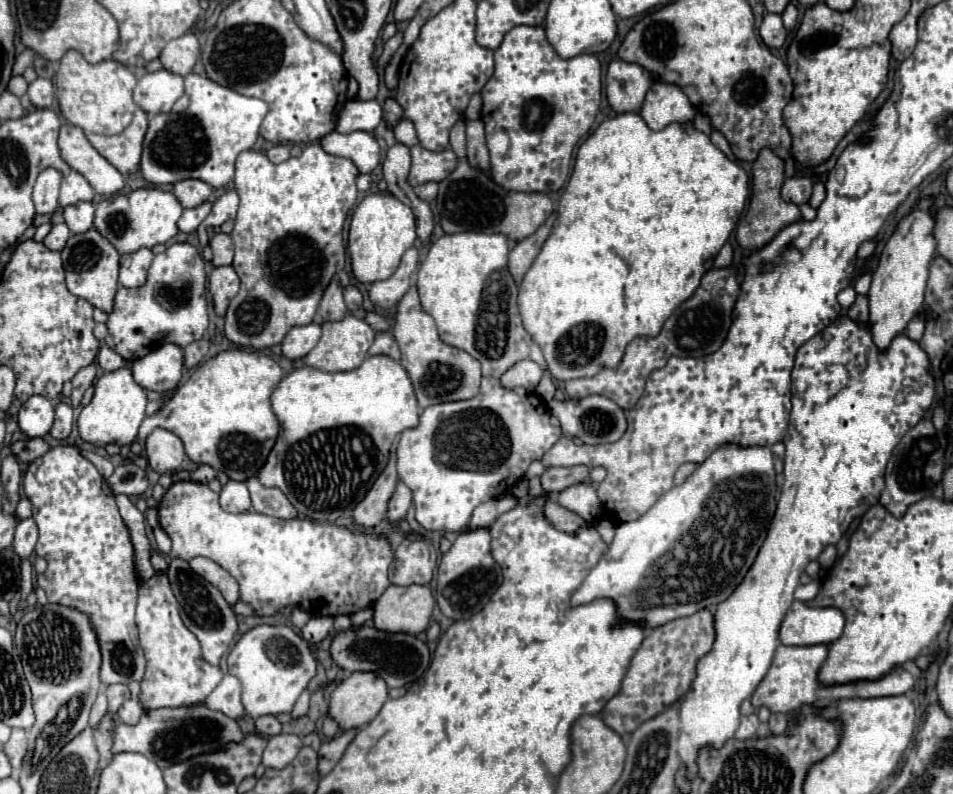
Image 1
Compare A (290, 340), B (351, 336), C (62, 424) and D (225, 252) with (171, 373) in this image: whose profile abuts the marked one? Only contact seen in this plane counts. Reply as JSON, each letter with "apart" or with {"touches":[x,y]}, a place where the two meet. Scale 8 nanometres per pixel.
{"A":"apart","B":"apart","C":"apart","D":"apart"}

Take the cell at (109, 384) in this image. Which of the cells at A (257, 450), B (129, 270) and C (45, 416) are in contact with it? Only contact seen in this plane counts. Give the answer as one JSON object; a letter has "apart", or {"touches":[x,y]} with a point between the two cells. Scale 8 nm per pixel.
{"A":{"touches":[138,428]},"B":"apart","C":"apart"}

